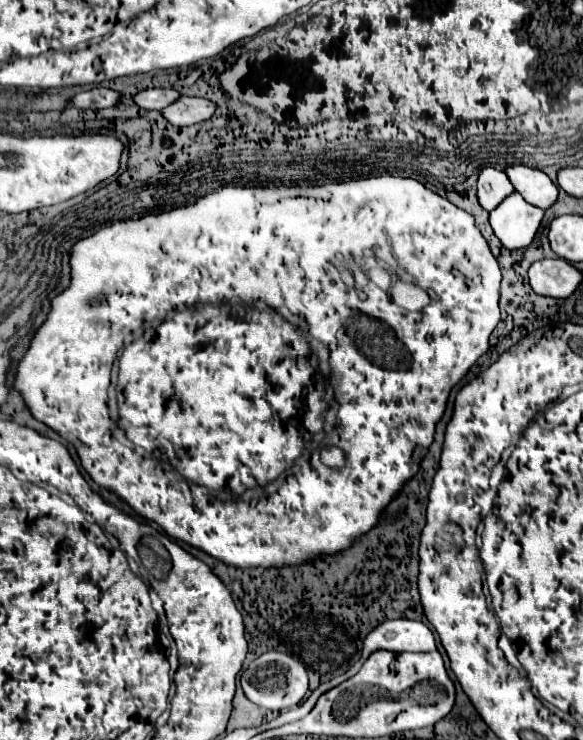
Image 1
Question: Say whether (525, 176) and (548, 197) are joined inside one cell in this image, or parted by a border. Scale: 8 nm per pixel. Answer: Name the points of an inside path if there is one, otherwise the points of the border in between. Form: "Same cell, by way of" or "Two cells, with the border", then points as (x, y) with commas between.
Same cell, by way of (535, 190)

